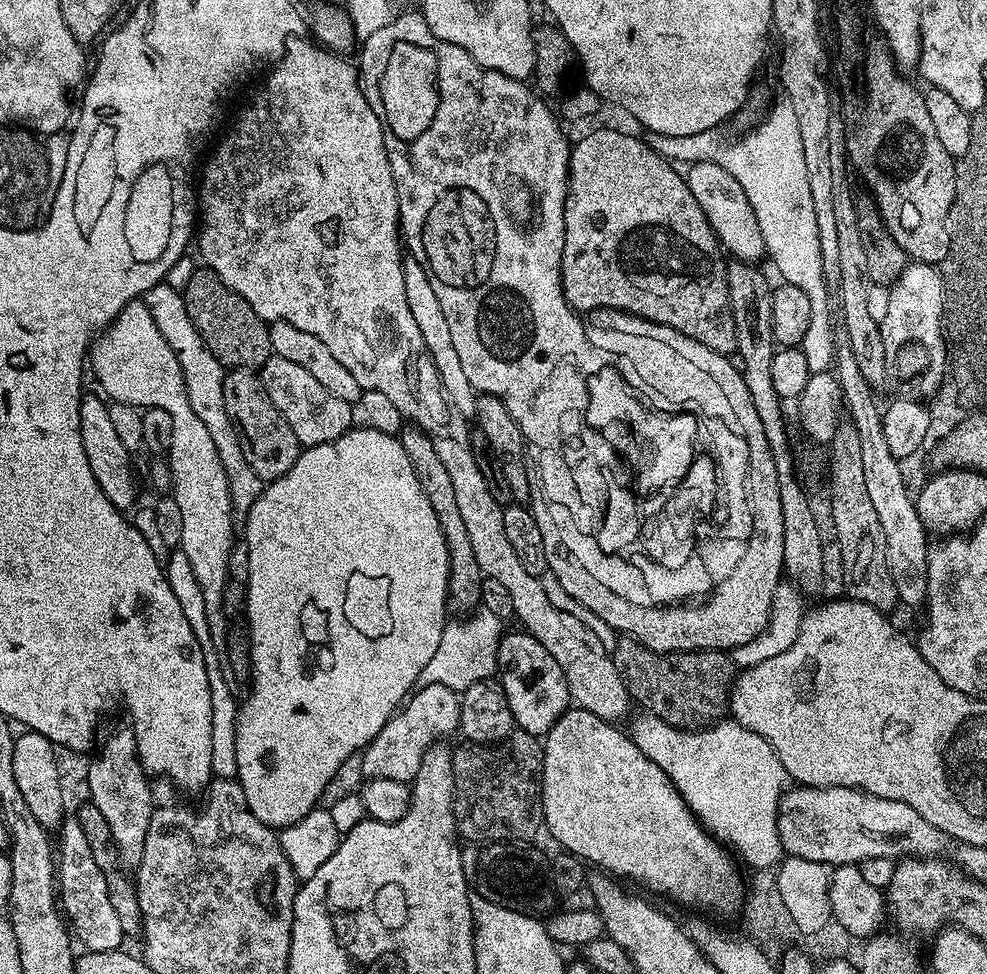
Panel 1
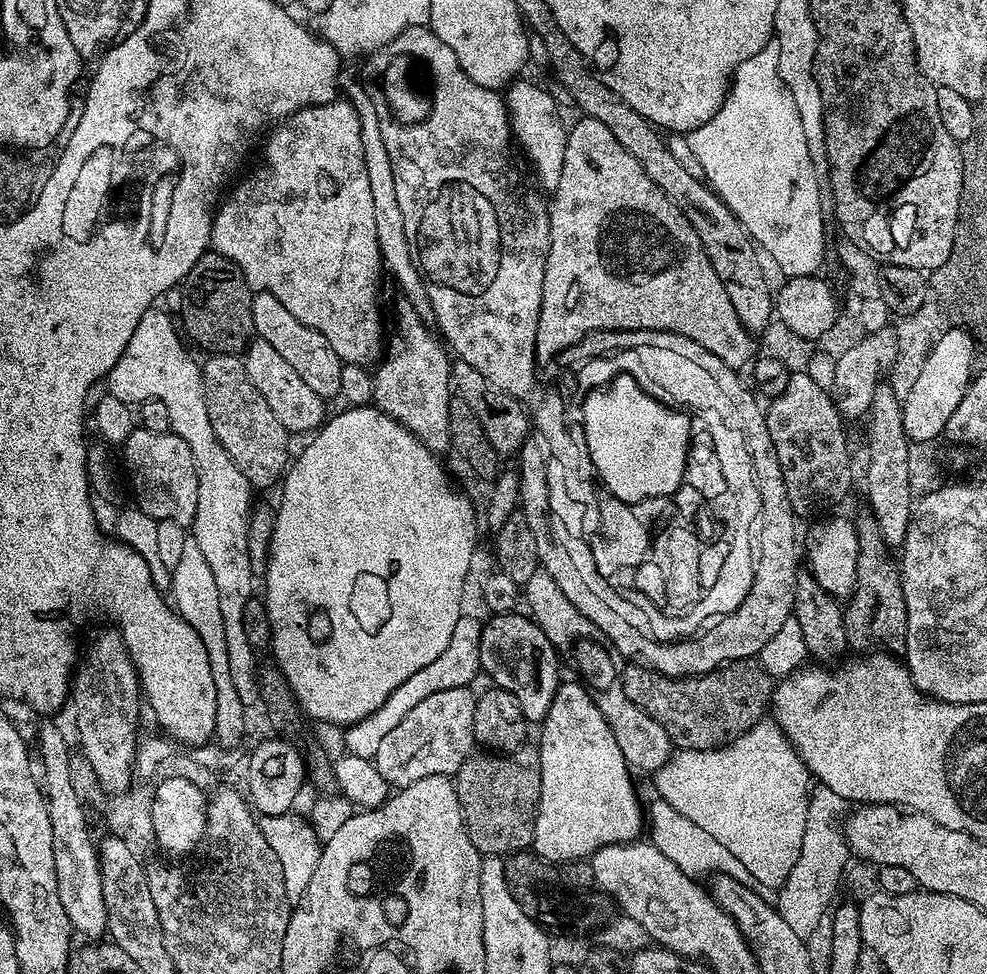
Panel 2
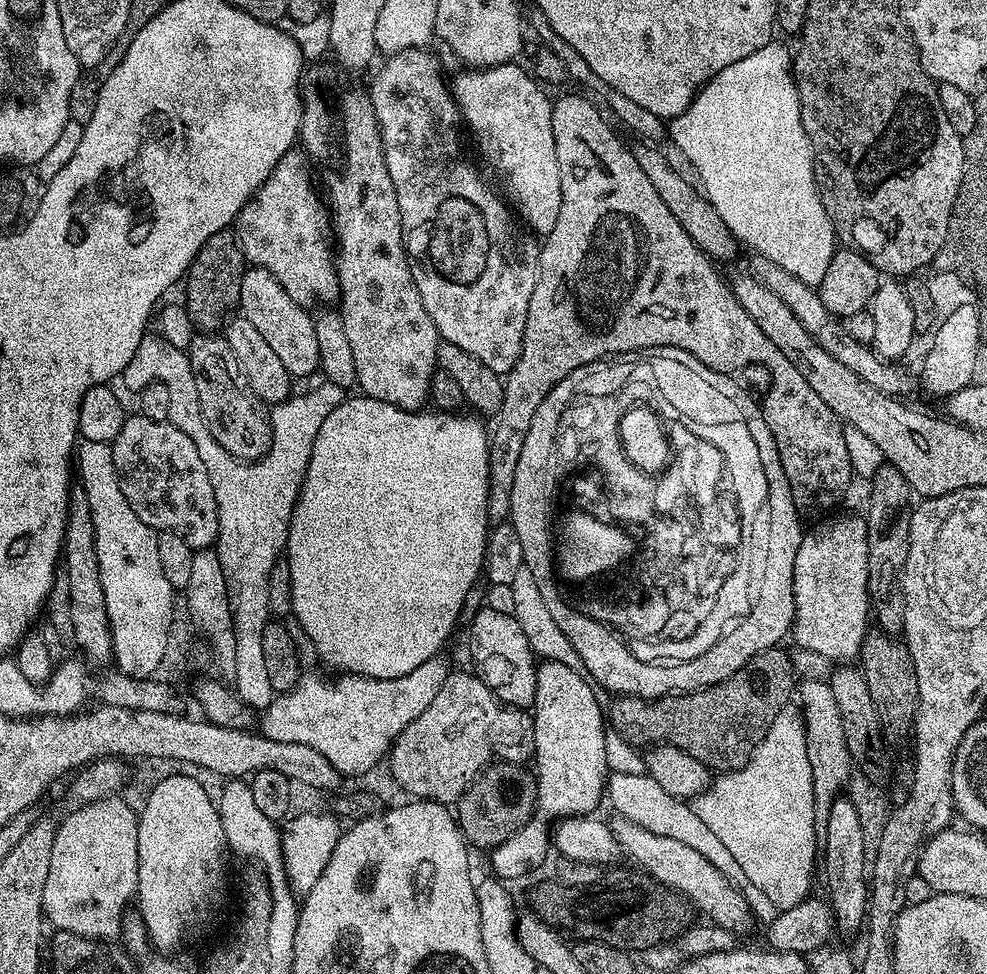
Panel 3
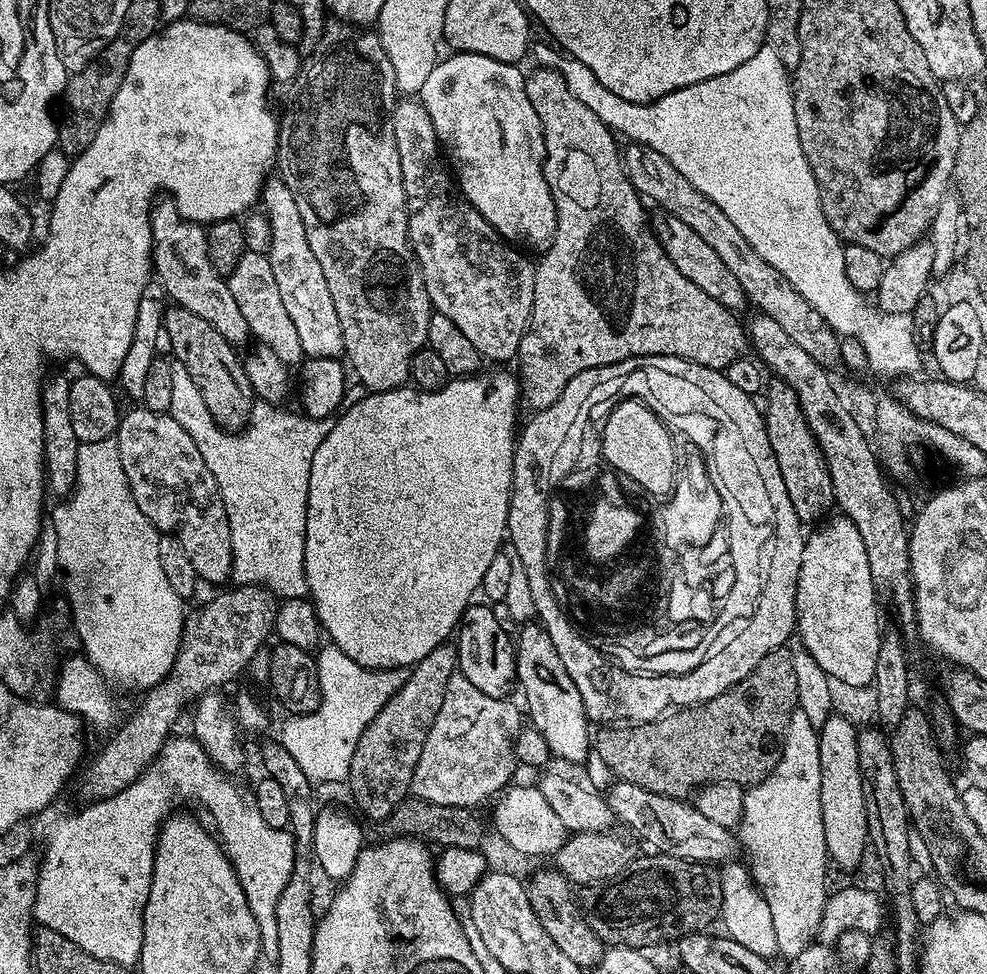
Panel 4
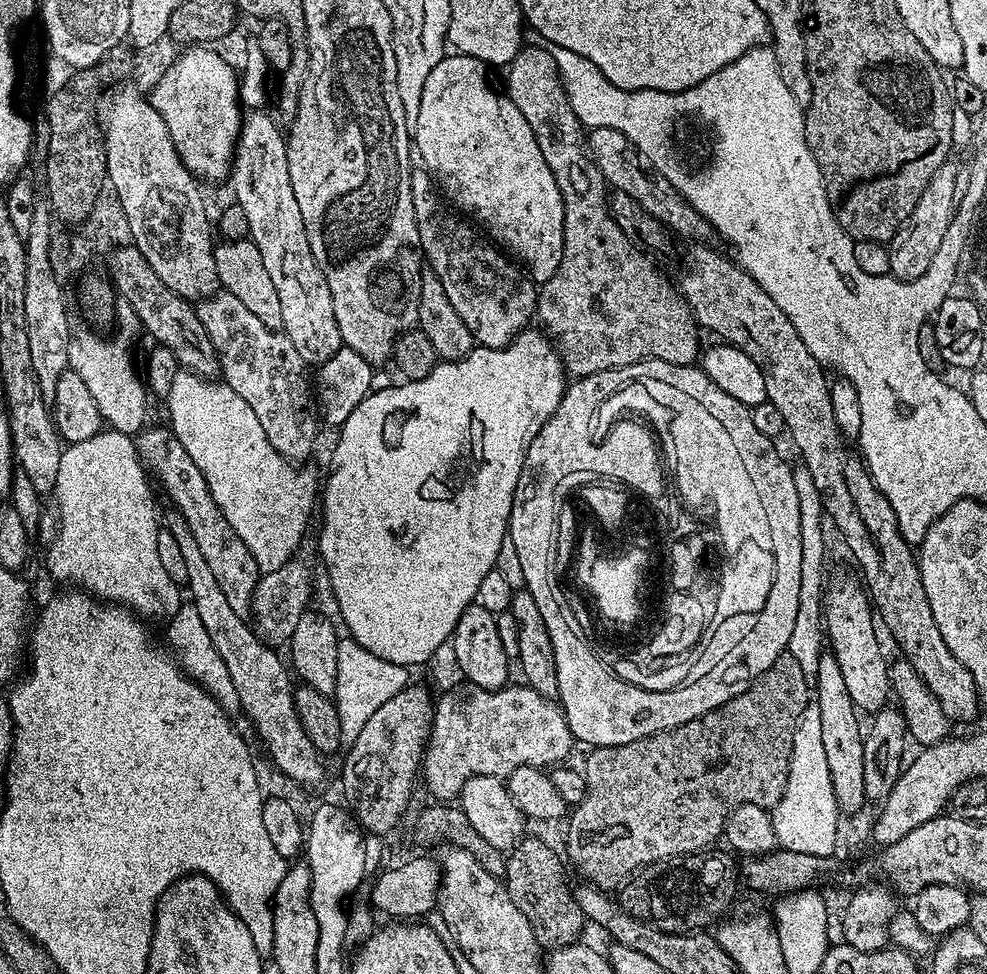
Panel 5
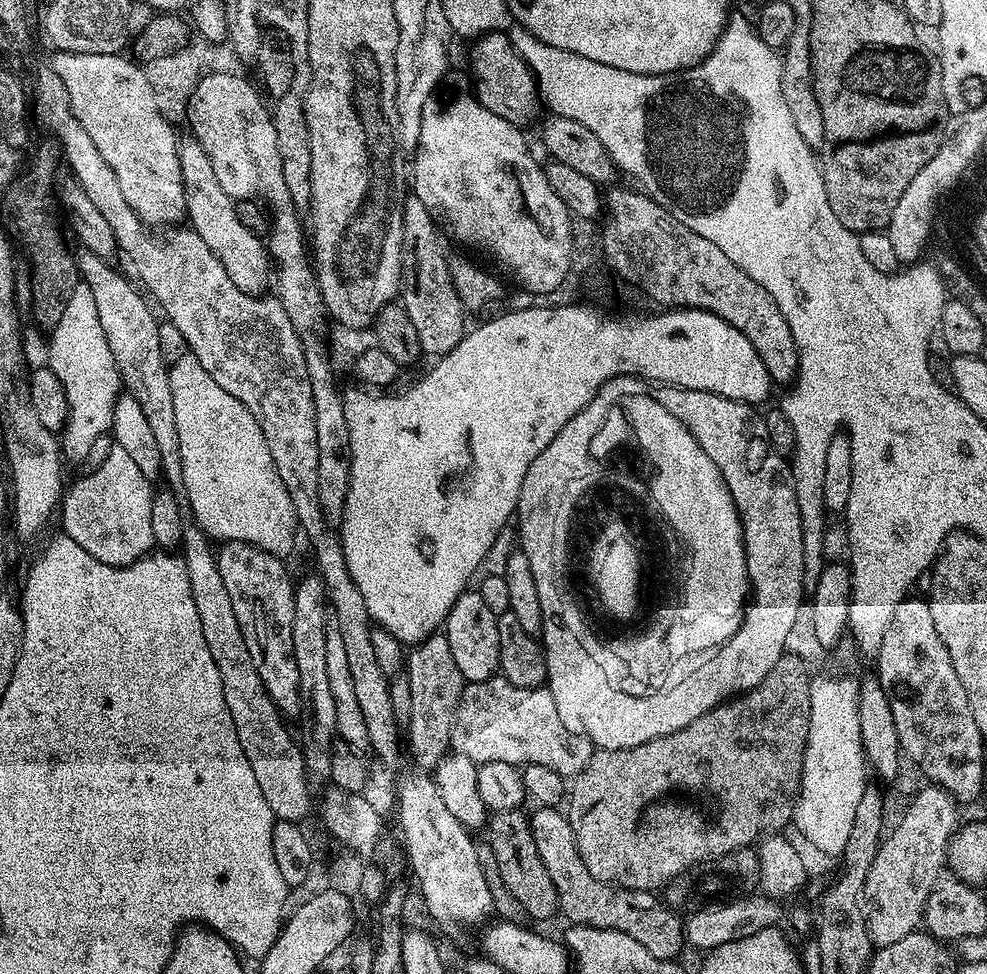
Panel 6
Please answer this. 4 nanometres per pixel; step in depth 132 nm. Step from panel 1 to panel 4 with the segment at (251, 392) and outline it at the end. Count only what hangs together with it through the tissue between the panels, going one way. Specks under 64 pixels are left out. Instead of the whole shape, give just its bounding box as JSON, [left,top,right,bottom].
[162,306,254,433]

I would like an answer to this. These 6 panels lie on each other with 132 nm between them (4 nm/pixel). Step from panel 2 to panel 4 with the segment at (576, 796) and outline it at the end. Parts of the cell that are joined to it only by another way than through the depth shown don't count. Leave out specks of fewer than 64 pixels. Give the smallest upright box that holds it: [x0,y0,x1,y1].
[514,622,590,765]

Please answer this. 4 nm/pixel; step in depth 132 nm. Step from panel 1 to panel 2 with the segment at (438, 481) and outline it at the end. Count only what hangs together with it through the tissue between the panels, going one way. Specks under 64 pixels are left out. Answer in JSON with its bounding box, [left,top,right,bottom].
[372,302,454,454]

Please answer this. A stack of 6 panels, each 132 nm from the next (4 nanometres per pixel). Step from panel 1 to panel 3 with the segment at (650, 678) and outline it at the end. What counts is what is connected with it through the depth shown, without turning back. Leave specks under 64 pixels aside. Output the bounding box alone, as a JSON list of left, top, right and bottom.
[607,646,793,769]

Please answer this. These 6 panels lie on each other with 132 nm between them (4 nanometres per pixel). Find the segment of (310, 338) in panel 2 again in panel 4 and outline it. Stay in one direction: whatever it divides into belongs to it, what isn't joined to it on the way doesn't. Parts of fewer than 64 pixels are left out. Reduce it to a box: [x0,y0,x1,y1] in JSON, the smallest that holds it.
[226,251,305,366]

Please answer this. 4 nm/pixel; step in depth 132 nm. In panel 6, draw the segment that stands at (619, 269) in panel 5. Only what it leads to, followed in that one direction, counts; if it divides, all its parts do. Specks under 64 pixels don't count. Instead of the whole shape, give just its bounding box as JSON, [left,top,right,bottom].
[472,31,542,126]

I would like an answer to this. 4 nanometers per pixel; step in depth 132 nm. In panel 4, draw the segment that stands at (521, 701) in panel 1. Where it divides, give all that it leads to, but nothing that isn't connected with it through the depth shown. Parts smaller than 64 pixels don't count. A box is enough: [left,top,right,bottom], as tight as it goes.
[458,602,517,700]

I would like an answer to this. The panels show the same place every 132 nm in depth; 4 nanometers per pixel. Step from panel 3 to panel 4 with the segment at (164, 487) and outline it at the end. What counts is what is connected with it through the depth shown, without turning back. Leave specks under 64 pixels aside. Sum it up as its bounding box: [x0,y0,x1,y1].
[114,406,234,585]

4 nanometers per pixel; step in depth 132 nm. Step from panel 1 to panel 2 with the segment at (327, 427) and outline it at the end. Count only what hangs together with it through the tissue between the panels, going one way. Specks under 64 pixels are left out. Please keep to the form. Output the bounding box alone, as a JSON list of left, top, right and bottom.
[242,338,326,434]

